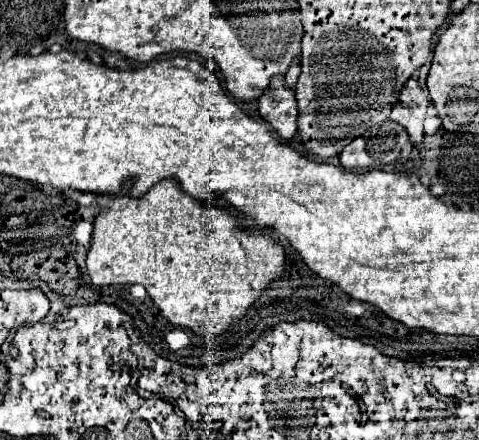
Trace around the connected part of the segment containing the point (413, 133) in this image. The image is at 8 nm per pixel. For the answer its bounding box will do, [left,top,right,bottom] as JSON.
[390,78,430,144]

